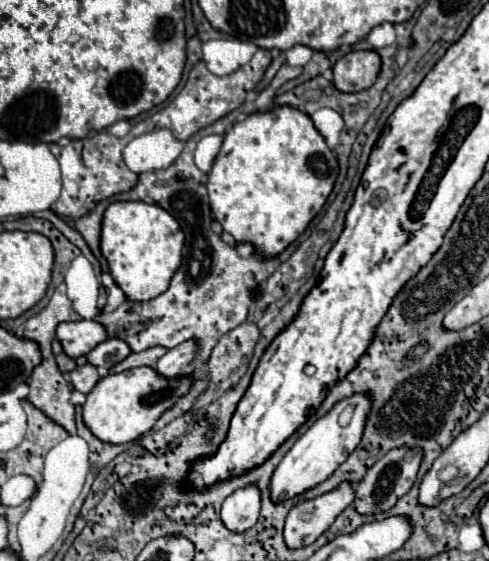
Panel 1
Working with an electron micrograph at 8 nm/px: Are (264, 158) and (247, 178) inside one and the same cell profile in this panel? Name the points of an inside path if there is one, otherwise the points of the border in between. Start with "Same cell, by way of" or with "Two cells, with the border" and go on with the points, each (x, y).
Same cell, by way of (255, 168)

